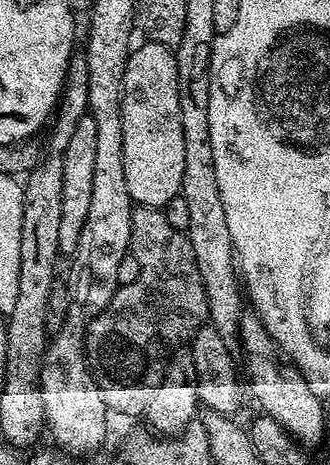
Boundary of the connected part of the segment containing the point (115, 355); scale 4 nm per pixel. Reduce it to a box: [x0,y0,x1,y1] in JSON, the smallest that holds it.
[84,207,208,415]

